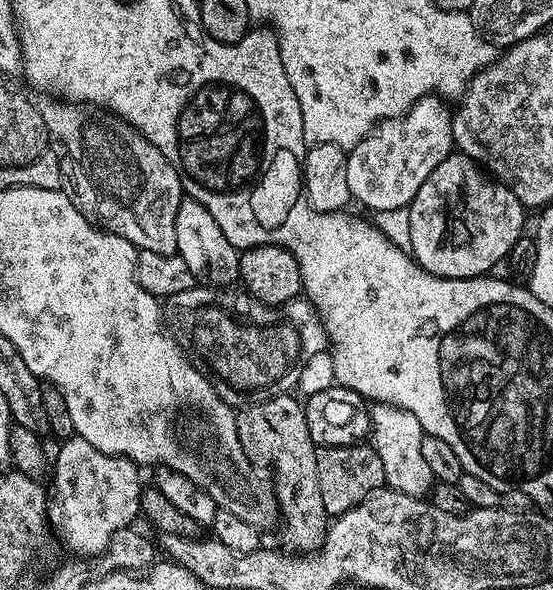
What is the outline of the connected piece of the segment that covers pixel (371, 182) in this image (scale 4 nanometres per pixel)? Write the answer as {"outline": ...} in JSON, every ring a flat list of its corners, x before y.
{"outline":[[427,98,421,99,399,119,383,120,357,147,347,152,347,177,352,201,360,200,365,207,372,208,375,212,383,212,379,214,398,213,395,212,398,208,403,210,410,205,417,190,421,190,421,182,425,182,425,178,429,178,429,174,437,170,439,163,451,155,451,121,446,115,443,117,442,110,434,108,431,102]]}

